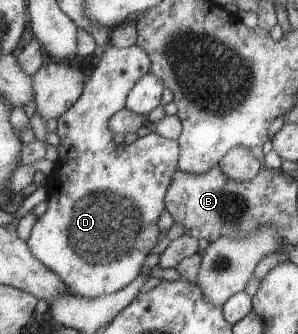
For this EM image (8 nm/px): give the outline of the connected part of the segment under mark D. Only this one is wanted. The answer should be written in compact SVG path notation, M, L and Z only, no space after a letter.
M111 45L105 49L104 56L99 59L89 80L86 82L83 95L66 114L63 114L58 119L56 133L61 140L58 148L64 151L64 154L61 155L56 171L51 177L47 177L47 182L45 183L48 191L48 209L38 218L38 221L32 228L30 237L26 240L33 255L35 255L45 267L55 272L55 274L65 282L65 285L68 287L68 292L71 295L89 299L97 299L98 297L105 297L120 292L143 273L142 270L144 269L145 260L159 242L157 241L157 236L159 236L161 232L159 232L159 228L157 228L157 220L159 220L159 216L163 214L163 210L166 209L168 189L172 184L175 174L178 172L181 155L180 143L178 141L164 138L156 132L149 133L147 136L137 139L132 144L122 143L119 145L113 142L113 132L109 129L109 122L116 113L126 109L126 103L128 102L131 90L133 90L137 82L140 82L141 78L144 78L152 70L152 59L149 57L148 52L138 45L123 49Z

